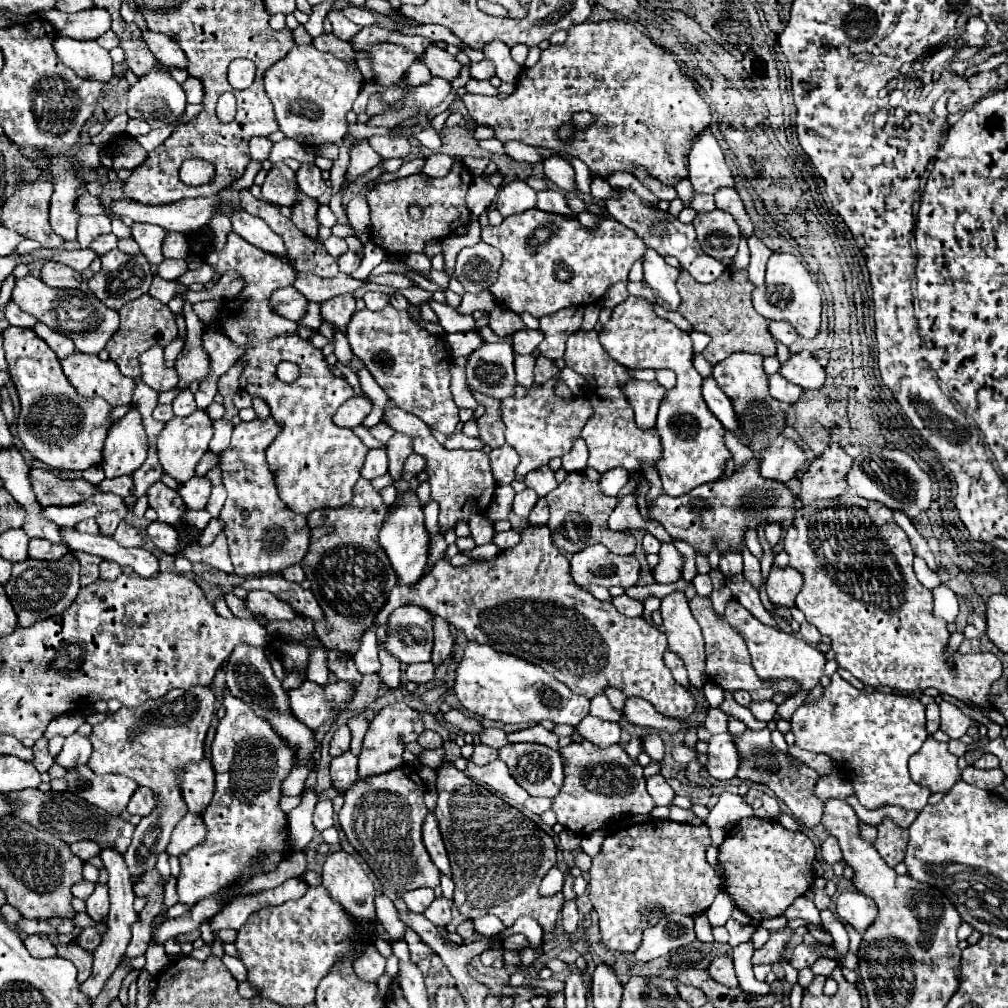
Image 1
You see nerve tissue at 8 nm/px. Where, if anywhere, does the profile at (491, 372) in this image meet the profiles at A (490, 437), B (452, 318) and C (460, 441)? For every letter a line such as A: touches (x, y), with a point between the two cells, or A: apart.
A: touches (487, 395)
B: apart
C: apart

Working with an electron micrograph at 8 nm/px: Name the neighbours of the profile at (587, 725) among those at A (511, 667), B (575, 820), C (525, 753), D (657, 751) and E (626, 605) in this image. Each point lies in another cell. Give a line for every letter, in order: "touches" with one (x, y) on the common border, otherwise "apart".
A: touches (581, 719)
B: touches (600, 746)
C: apart
D: apart
E: apart

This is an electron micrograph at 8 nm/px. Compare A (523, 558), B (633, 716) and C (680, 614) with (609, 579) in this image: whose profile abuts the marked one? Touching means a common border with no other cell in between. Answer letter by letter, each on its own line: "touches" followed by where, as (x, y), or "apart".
A: touches (571, 577)
B: apart
C: apart

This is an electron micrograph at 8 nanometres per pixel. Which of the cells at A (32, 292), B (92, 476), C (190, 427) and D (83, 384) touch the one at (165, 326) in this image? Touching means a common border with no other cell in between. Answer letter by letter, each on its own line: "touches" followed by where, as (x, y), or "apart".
A: touches (115, 331)
B: apart
C: apart
D: touches (120, 370)

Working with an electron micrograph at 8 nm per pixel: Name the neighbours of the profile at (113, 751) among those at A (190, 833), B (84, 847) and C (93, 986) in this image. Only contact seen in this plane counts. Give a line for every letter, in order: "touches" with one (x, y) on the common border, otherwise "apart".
A: touches (173, 829)
B: apart
C: touches (127, 866)

